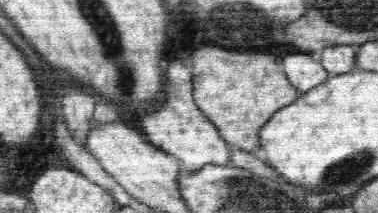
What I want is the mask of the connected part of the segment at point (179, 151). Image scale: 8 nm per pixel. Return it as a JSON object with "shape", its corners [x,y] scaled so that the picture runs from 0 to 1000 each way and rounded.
{"shape":[[[455,286],[444,305],[444,427],[439,427],[442,474],[434,474],[429,507],[399,526],[397,540],[381,540],[376,568],[362,568],[362,582],[373,592],[376,615],[386,624],[392,662],[426,709],[455,728],[476,761],[481,808],[503,812],[534,798],[540,779],[550,775],[601,775],[614,737],[614,700],[598,676],[590,638],[577,624],[577,606],[529,531],[529,512],[519,502],[513,484],[513,455],[508,455],[508,333],[481,296],[481,286]]]}

